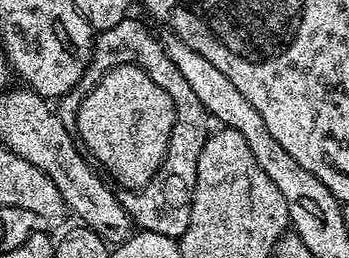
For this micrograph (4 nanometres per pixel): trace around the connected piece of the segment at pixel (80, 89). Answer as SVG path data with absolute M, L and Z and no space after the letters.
M134 18L117 22L117 26L98 33L85 74L79 79L77 86L73 86L73 90L69 90L58 101L57 111L65 130L74 133L75 119L82 100L101 82L106 72L122 64L139 65L153 82L157 82L157 85L169 94L175 107L176 120L168 140L164 161L161 162L159 172L151 183L139 191L120 187L115 197L117 202L121 202L121 206L125 206L136 229L178 238L185 234L185 230L189 230L191 203L197 186L197 160L201 158L201 150L209 135L209 117L205 106L201 106L201 98L197 98L197 94L185 80L185 74L181 74L173 58L169 58L169 54L163 49L162 39L158 35L155 37L141 21Z

